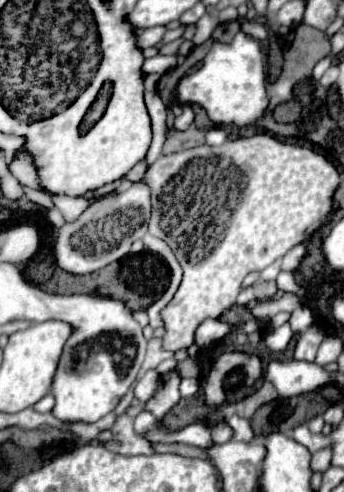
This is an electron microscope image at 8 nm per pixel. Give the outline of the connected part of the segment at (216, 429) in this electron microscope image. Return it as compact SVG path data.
M224 420L212 426L212 440L214 440L216 444L220 444L220 442L228 442L228 440L232 438L232 434L234 434L232 428L230 428Z

